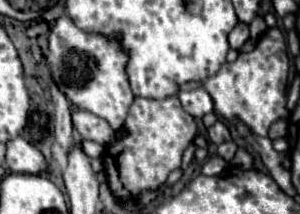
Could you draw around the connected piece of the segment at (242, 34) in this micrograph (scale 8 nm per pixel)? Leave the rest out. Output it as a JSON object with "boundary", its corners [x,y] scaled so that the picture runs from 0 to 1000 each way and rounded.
{"boundary":[[[797,103],[797,112],[770,140],[770,159],[763,159],[763,215],[770,215],[777,234],[797,234],[797,224],[817,206],[823,178],[830,178],[830,121],[810,112],[810,103]]]}

